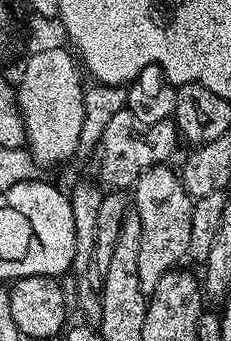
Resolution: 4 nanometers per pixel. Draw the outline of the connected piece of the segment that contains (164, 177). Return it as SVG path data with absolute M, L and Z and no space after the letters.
M159 165L156 167L148 167L140 172L138 180L134 182L132 188L132 207L138 212L140 217L140 229L142 236L140 237L140 281L142 282L142 290L149 293L156 289L156 285L160 281L160 277L164 277L164 273L175 270L179 266L178 263L183 258L187 258L190 249L190 238L192 237L192 209L194 208L194 199L186 191L182 184L182 176L177 170L174 171L170 165Z

